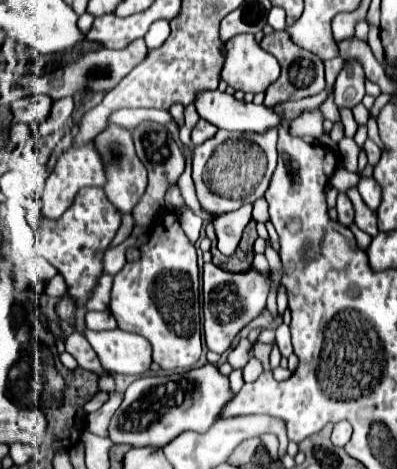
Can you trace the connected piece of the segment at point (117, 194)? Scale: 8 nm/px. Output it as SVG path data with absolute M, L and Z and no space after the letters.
M108 125L98 137L96 137L96 145L98 151L102 155L104 167L106 167L106 175L108 175L108 183L104 185L104 191L108 195L108 199L122 211L128 213L132 211L138 201L142 199L146 185L148 185L148 173L142 165L142 161L136 157L134 153L134 143L132 143L132 135L128 129L118 127L118 125Z

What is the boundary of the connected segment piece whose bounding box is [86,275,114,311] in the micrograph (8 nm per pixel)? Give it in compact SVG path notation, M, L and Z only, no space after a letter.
M102 275L96 293L92 295L92 301L88 301L88 311L106 311L110 305L110 291L112 291L114 276Z

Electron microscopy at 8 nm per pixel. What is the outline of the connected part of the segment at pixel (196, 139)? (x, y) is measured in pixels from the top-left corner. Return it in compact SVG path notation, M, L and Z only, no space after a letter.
M200 119L198 121L198 125L194 127L194 131L192 131L192 145L198 145L198 143L204 143L204 141L208 141L212 135L216 135L216 125L212 125L210 121L206 121L206 119Z

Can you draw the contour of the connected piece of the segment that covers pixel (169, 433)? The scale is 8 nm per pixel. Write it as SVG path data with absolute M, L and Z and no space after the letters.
M212 363L168 377L140 377L126 389L124 401L112 417L108 435L114 443L128 443L134 447L164 447L182 431L208 431L230 399L234 399L230 381Z

